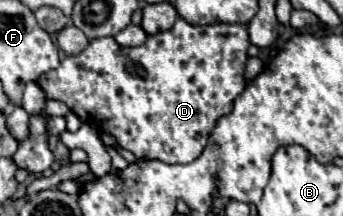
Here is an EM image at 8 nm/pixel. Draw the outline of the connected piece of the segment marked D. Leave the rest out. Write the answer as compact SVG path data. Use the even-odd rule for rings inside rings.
M178 17L172 29L150 35L140 47L122 49L112 37L94 39L82 53L64 57L58 69L44 73L38 85L48 99L66 103L84 123L108 131L136 157L190 163L202 155L216 121L232 111L232 101L244 91L248 47L244 25L194 27Z

